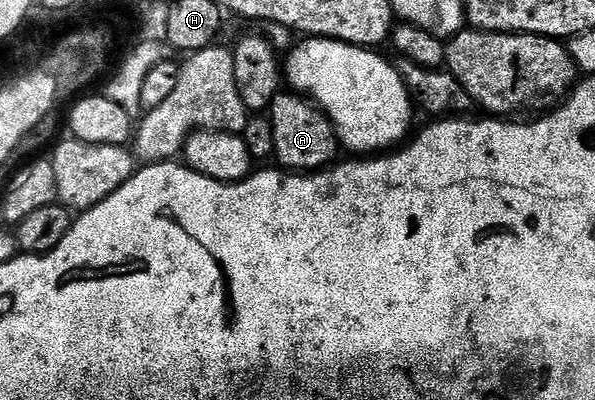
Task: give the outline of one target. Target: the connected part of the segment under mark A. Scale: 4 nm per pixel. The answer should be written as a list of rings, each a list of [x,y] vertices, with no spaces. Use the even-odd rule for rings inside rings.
[[[292,90],[278,92],[272,106],[269,107],[268,118],[275,130],[273,156],[282,169],[298,174],[308,174],[322,171],[338,159],[339,141],[333,123],[329,121],[328,114],[308,96]]]

